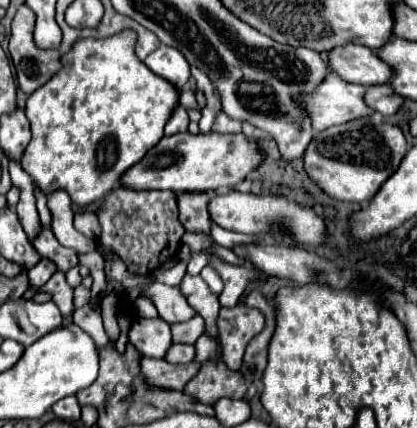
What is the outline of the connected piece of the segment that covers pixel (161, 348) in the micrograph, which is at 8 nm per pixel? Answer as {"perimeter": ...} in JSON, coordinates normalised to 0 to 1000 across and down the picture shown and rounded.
{"perimeter":[[[321,745],[307,792],[345,834],[393,834],[412,806],[408,759],[393,745]]]}

